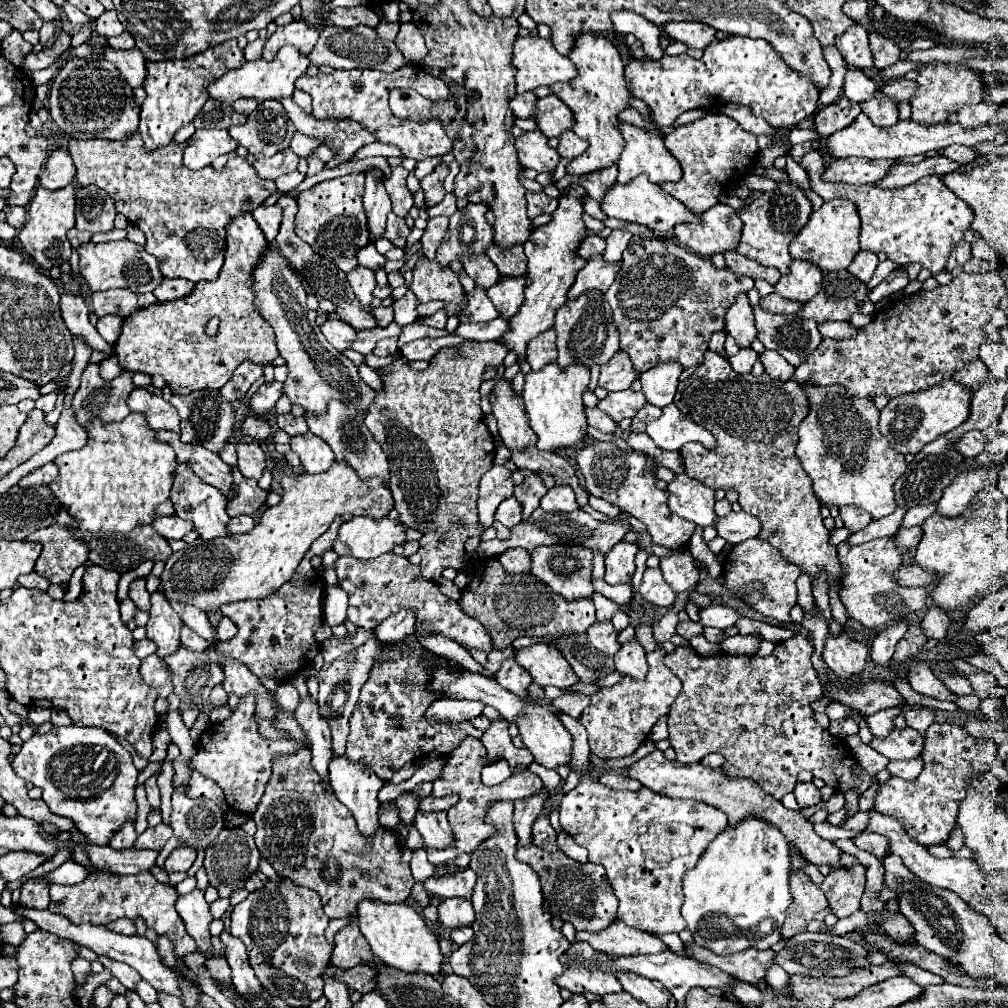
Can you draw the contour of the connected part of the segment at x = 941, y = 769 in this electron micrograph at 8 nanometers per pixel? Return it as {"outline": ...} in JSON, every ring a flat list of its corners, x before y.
{"outline":[[937,722,931,724,921,754,923,772,911,782,901,778,891,778,887,784,881,784,875,796,875,810,897,818,905,828,905,832,921,846,947,842,949,834,957,826,959,802,967,796,973,774,979,772,979,768,970,763,968,753,988,751,996,751,997,756,997,746,991,740,973,738,957,724,937,724]]}

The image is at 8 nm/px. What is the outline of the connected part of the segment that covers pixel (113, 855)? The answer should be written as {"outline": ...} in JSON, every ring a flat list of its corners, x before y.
{"outline":[[85,844,85,852,89,852,89,862,95,870,107,870,113,874,137,874,139,870,149,870,157,858,155,850,113,850,111,846,97,844]]}

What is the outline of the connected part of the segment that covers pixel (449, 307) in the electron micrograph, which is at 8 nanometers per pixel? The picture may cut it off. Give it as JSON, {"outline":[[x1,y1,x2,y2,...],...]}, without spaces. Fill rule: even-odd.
{"outline":[[421,258,415,264,413,282,409,290,413,290,421,302,431,302,431,300,445,302,447,316,459,314,467,294,457,274,451,268,441,268,437,262,431,262,427,258]]}

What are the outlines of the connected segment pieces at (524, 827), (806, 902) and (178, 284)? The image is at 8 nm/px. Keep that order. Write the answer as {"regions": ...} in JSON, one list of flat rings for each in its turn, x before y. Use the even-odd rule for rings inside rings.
{"regions":[[[537,792,535,796,529,796,529,798,523,798,523,800,515,800,513,824,515,824,515,834,517,834,519,848,531,846,531,828,533,828,533,822,537,820,537,816,543,810,545,798,547,798,545,792]],[[797,852,791,854,793,854,793,874,789,886,793,894,793,904,787,908,787,920,781,928,781,934,785,938,793,938,795,934,803,932,805,926,815,918,815,914,829,908,821,888,801,874,801,866,805,866,807,862,801,856,797,856]],[[163,278,163,282,153,290,153,294,155,294,155,298,159,302,165,302,165,300,183,298,193,288,195,288,195,284,189,282,189,280,185,280,185,278]]]}

